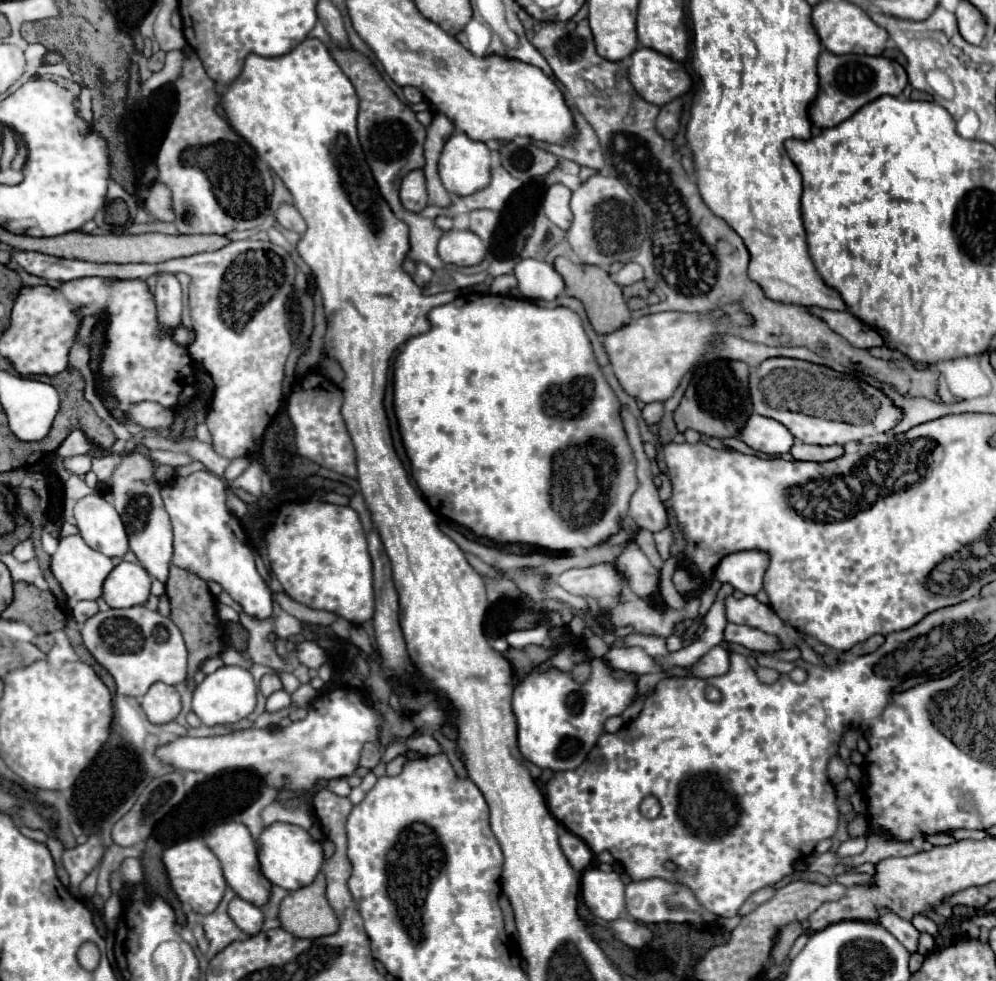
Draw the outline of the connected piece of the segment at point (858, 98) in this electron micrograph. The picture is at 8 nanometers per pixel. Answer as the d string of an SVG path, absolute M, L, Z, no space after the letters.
M823 50L819 56L819 96L809 106L809 120L819 128L833 128L851 118L865 102L881 94L899 96L907 86L905 68L885 56L837 56Z

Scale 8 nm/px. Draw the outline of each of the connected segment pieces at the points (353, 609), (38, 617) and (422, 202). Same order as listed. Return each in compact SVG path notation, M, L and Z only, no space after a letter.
M315 498L303 504L283 506L281 512L265 540L271 570L283 584L285 592L309 608L335 612L353 624L371 620L375 612L373 566L357 512Z
M27 582L15 584L15 598L1 614L5 620L21 620L37 634L63 630L67 616L49 590L39 590Z
M423 170L409 172L401 182L401 204L409 212L421 212L427 206L427 190Z

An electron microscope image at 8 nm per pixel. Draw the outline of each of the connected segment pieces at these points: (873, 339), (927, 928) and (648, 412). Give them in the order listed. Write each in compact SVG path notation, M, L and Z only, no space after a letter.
M813 308L813 314L821 314L837 334L847 338L857 348L875 348L883 346L883 338L875 328L865 326L859 318L855 318L851 312L833 312L823 308Z
M915 914L915 916L911 918L911 924L913 924L919 932L929 932L931 936L937 936L937 924L935 924L931 918L923 916L923 914Z
M651 402L651 404L647 404L645 408L643 408L643 412L641 412L641 416L643 416L643 420L647 422L647 424L659 424L661 422L661 418L663 418L663 402Z

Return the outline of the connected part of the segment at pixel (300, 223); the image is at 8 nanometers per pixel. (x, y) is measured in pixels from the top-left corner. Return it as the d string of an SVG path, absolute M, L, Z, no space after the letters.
M281 204L277 208L277 212L275 212L275 218L287 230L293 230L293 232L299 232L299 234L305 232L305 220L299 214L299 210L295 206L291 206L291 204Z

